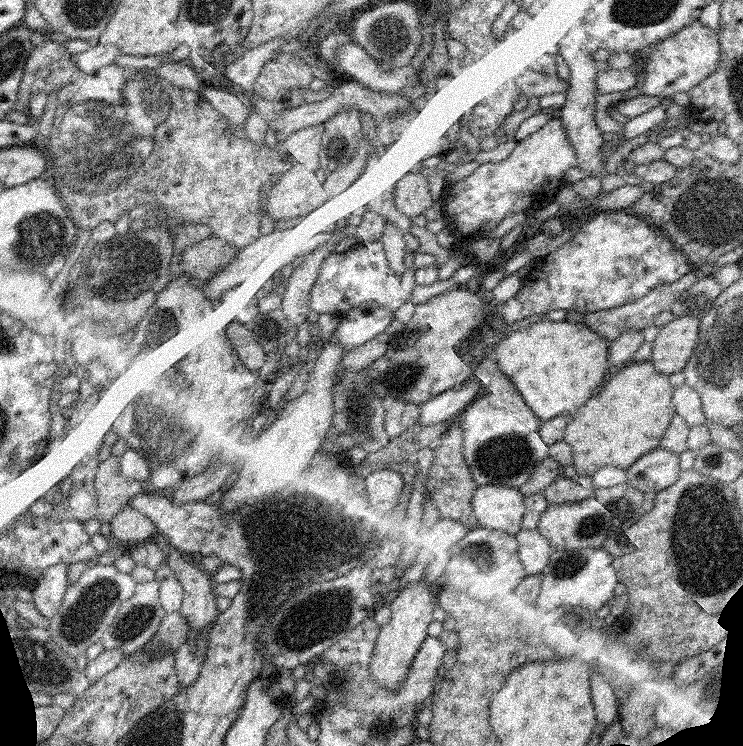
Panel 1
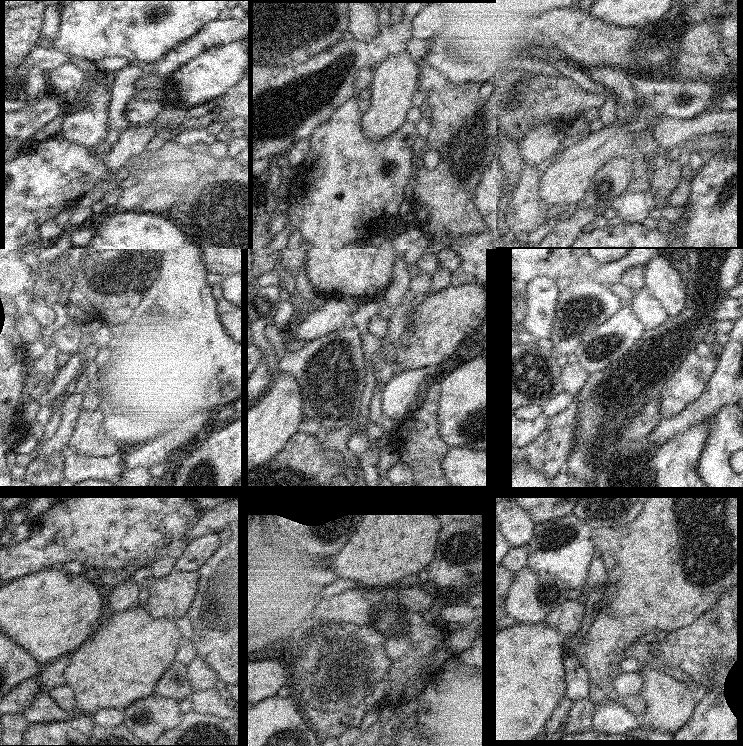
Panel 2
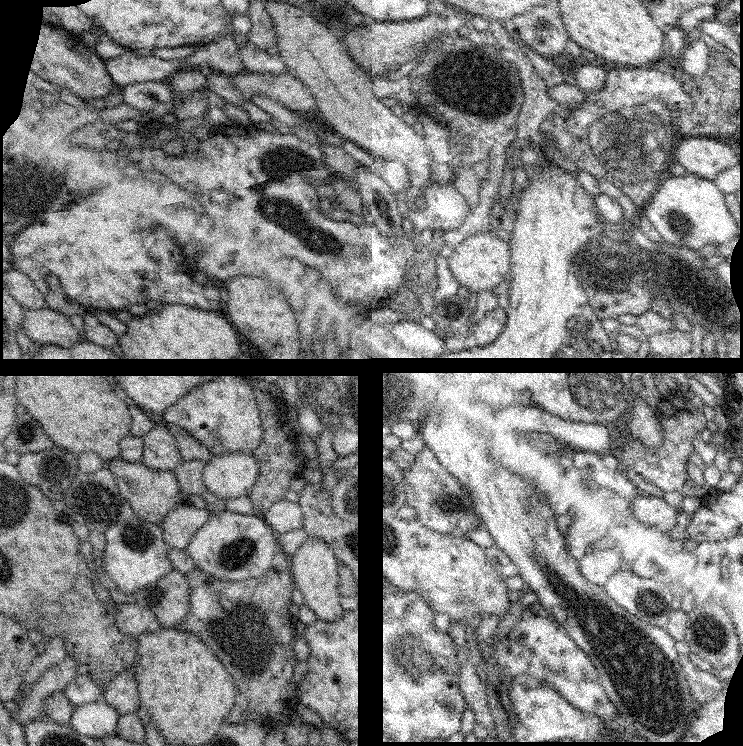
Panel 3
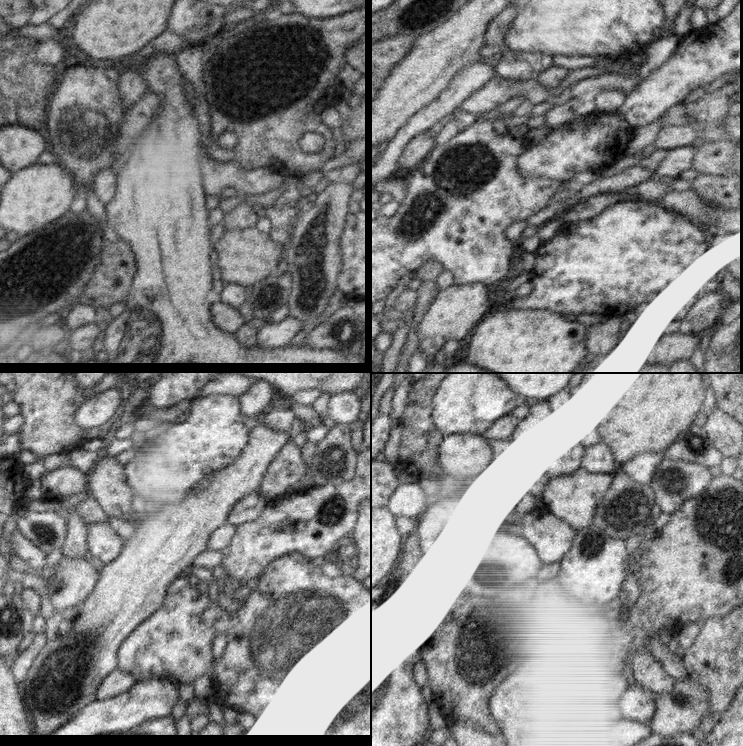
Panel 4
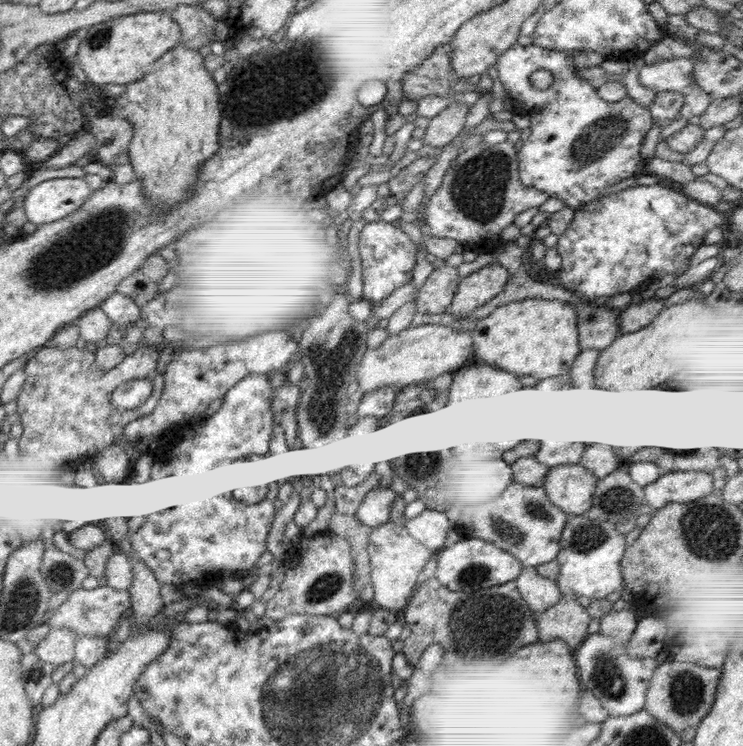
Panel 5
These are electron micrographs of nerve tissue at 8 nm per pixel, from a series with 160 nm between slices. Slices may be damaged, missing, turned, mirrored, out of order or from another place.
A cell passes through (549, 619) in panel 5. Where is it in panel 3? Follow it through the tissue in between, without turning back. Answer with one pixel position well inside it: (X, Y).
(133, 619)

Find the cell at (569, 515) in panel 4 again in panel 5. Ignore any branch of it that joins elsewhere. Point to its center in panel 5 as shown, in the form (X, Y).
(569, 488)

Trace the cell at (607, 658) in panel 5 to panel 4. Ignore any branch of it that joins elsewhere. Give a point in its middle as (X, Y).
(637, 704)

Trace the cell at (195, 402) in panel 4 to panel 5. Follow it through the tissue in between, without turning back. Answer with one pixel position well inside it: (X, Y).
(195, 535)

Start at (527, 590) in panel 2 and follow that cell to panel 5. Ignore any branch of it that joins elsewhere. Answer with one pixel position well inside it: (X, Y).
(539, 592)

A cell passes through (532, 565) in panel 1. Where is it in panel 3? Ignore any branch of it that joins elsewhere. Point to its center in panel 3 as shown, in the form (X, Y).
(178, 527)

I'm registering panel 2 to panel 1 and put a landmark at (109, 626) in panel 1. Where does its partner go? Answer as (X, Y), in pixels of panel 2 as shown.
(592, 339)

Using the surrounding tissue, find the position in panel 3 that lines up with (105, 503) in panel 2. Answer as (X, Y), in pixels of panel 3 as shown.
(115, 240)

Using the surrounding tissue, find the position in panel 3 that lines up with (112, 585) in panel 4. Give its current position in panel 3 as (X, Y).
(600, 609)

